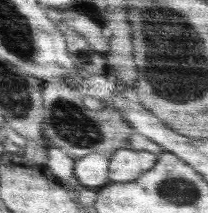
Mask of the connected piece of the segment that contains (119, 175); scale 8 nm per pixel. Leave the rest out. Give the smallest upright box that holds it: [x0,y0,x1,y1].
[109,147,157,183]

